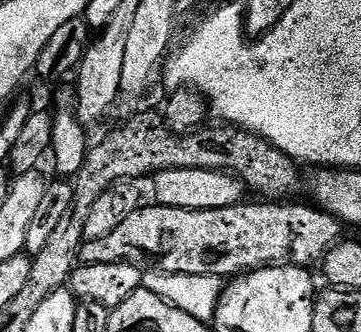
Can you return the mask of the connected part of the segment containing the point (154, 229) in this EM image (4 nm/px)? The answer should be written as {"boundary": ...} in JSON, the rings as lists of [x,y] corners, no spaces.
{"boundary":[[[243,202],[241,204],[233,204],[232,206],[224,206],[220,210],[180,210],[179,208],[164,208],[161,206],[143,206],[137,208],[132,214],[128,214],[128,218],[124,218],[124,222],[120,222],[120,226],[116,226],[116,230],[112,230],[112,234],[104,234],[104,238],[96,238],[95,240],[86,240],[81,250],[78,252],[79,261],[82,264],[125,264],[127,262],[145,265],[145,260],[151,264],[151,269],[157,270],[162,274],[177,274],[179,276],[216,276],[219,278],[234,278],[239,274],[245,274],[255,268],[269,268],[271,264],[296,264],[299,268],[309,269],[310,264],[314,266],[321,265],[322,259],[334,249],[335,244],[343,239],[344,225],[332,214],[323,212],[317,206],[306,204],[294,204],[298,202],[257,202],[258,204],[249,204]]]}

